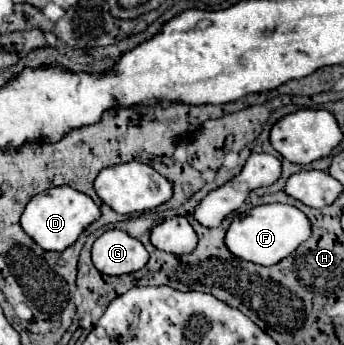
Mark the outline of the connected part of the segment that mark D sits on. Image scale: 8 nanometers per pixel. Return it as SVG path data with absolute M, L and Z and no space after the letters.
M58 186L58 188L48 188L46 192L36 194L26 204L26 210L20 218L20 226L40 248L52 250L52 252L62 252L78 240L78 236L84 232L84 228L88 224L92 224L98 218L100 218L100 210L90 196L78 192L70 186Z

